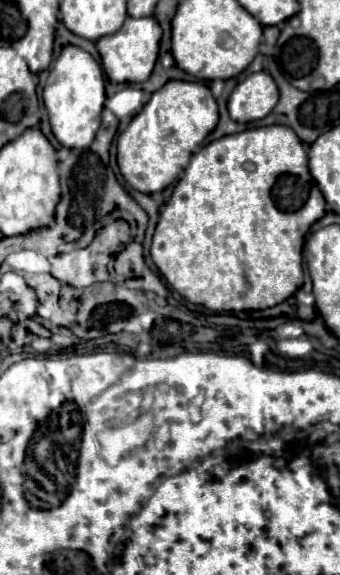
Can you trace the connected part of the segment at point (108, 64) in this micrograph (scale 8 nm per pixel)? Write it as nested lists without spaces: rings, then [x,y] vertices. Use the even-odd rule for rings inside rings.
[[[153,16],[127,18],[119,32],[97,40],[97,50],[101,54],[101,66],[106,78],[114,83],[145,82],[157,62],[159,40],[161,40],[161,26]]]

